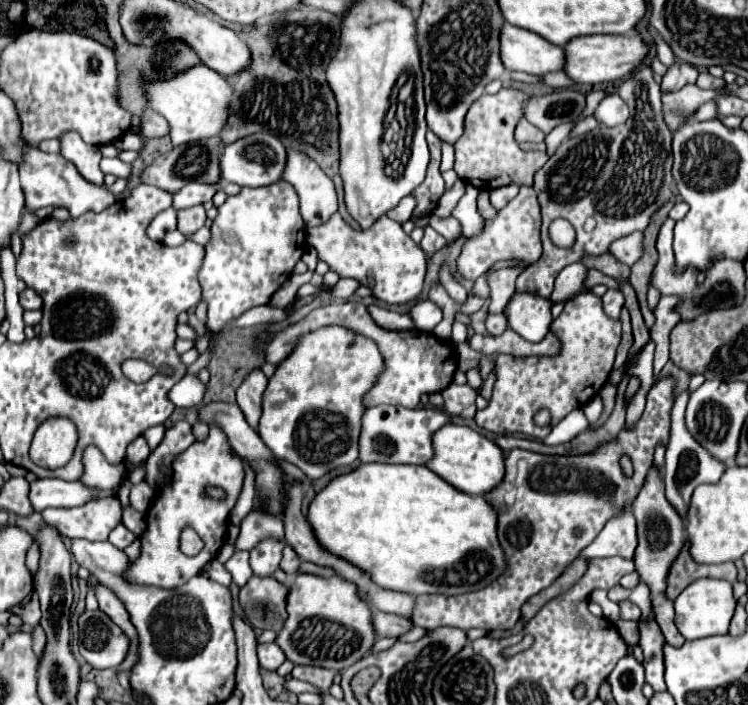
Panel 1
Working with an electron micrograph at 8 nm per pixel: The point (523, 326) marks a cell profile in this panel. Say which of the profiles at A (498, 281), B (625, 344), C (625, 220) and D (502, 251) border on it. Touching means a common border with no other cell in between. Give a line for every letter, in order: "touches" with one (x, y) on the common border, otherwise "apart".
A: touches (508, 301)
B: apart
C: touches (534, 292)
D: apart

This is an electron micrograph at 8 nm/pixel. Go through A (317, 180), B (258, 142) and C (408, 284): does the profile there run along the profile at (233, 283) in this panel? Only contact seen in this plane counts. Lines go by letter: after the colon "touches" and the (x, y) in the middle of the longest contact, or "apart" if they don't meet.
A: touches (297, 199)
B: touches (261, 186)
C: touches (305, 236)

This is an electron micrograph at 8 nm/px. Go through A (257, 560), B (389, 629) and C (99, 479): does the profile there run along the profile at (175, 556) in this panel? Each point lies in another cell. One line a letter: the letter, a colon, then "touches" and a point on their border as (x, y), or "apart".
A: apart
B: apart
C: apart

